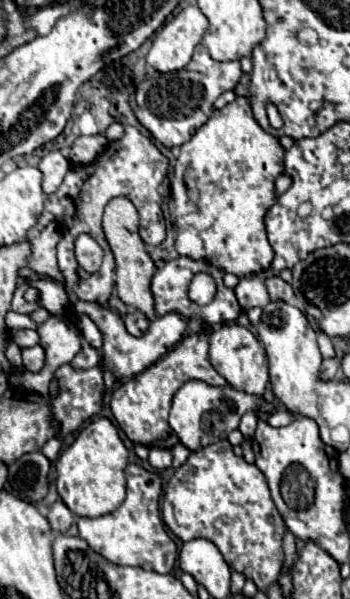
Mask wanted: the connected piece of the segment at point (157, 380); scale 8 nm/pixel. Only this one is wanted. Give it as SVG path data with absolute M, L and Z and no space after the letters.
M192 334L180 340L166 356L154 362L150 368L140 372L138 376L126 380L112 392L112 414L120 428L134 444L142 444L146 448L172 448L178 442L178 436L168 426L168 412L172 404L172 396L186 380L202 380L212 386L224 386L226 380L214 370L208 360L208 336Z

